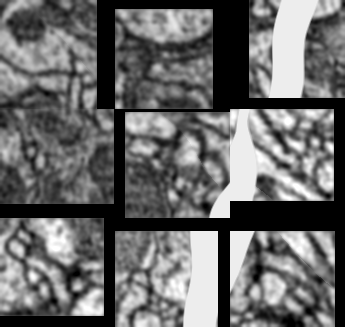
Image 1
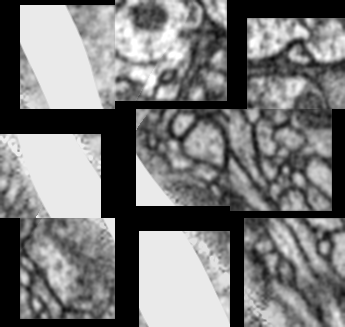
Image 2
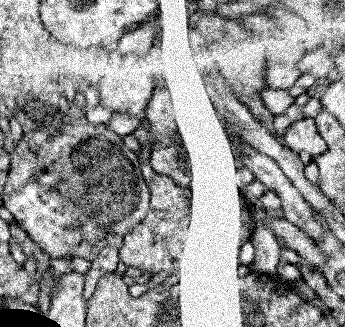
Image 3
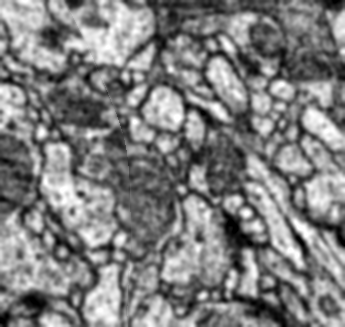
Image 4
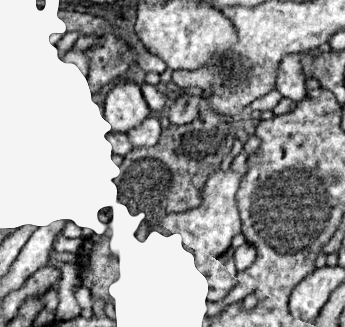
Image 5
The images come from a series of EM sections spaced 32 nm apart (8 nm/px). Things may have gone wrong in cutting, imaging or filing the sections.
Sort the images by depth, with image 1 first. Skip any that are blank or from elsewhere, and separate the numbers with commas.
1, 2, 3, 4, 5

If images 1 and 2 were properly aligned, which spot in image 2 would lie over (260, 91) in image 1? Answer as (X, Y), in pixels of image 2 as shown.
(243, 113)

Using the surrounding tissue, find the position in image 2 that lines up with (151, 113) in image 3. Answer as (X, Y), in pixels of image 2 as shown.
(229, 164)

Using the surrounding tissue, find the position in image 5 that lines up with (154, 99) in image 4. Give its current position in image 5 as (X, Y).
(135, 101)

